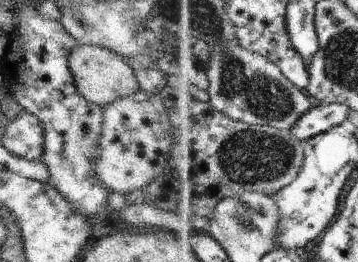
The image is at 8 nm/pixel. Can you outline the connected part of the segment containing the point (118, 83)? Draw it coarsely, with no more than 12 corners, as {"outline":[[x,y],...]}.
{"outline":[[104,46],[68,56],[77,93],[108,106],[140,89],[134,70]]}

